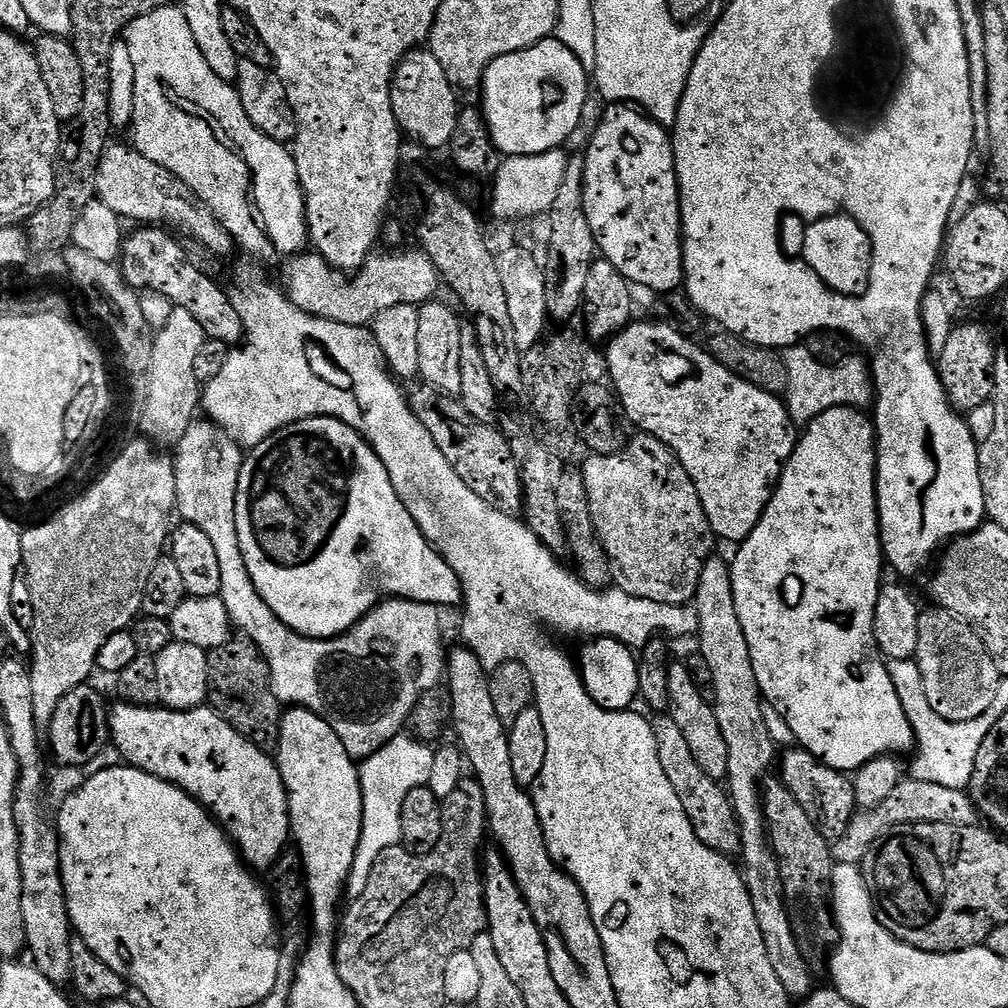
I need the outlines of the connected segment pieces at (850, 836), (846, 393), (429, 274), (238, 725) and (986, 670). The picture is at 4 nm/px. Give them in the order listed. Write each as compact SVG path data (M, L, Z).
M906 778L898 790L877 808L857 811L846 834L834 844L836 864L863 865L863 860L877 851L878 845L887 840L902 826L911 824L953 824L954 826L976 826L981 823L982 812L975 800L965 789L940 786L938 782L922 782Z
M793 346L783 353L788 370L788 391L786 403L788 412L797 425L806 426L814 418L835 408L865 407L864 400L871 401L874 396L873 369L869 361L855 354L839 362L825 362L811 347Z
M388 250L392 252L384 252L369 256L367 262L358 269L355 274L349 274L342 268L336 268L326 257L319 254L296 254L291 258L285 259L284 272L288 275L288 284L286 283L286 291L304 312L310 313L312 316L326 318L334 322L342 322L348 326L365 326L375 325L378 314L382 314L382 310L391 310L394 306L402 306L403 304L422 305L437 299L436 291L442 288L442 277L440 271L436 269L436 264L423 250L415 250L416 252L400 252L404 250Z
M240 634L215 649L212 665L212 688L224 701L218 704L225 720L262 749L272 750L280 743L282 705L272 689L272 675L260 647Z
M939 606L925 611L920 618L918 650L914 657L922 670L922 680L930 704L950 722L970 722L998 698L1002 687L1000 666L984 645L984 638L966 618Z

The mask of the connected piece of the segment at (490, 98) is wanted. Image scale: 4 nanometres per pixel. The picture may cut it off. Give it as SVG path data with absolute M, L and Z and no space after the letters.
M557 38L498 58L482 81L482 111L496 148L505 156L533 156L564 146L576 132L588 104L590 72Z

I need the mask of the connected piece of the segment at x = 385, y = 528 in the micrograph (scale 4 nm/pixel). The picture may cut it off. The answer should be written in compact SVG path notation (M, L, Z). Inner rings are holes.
M315 416L299 420L275 432L266 443L260 445L258 455L260 455L260 461L256 464L256 477L252 480L252 493L248 496L249 502L252 503L248 508L248 520L241 519L238 524L240 549L250 578L256 589L260 591L260 597L268 603L270 610L274 610L276 617L288 628L293 628L299 636L309 636L315 640L328 640L332 636L340 636L343 632L349 632L355 624L360 623L363 616L372 611L377 604L393 598L437 606L456 603L459 605L463 601L464 591L460 588L458 574L454 574L448 561L432 547L431 542L425 538L410 514L410 510L406 510L406 506L398 498L390 474L380 461L380 455L349 424L344 424L333 416Z

